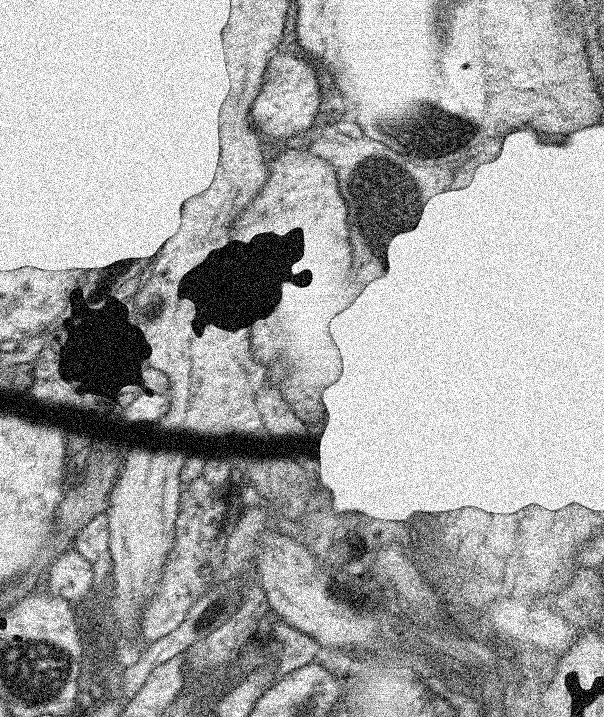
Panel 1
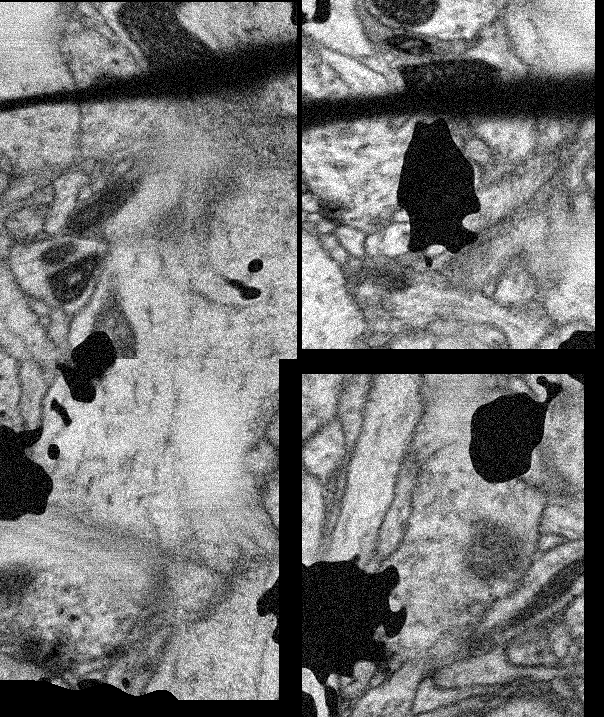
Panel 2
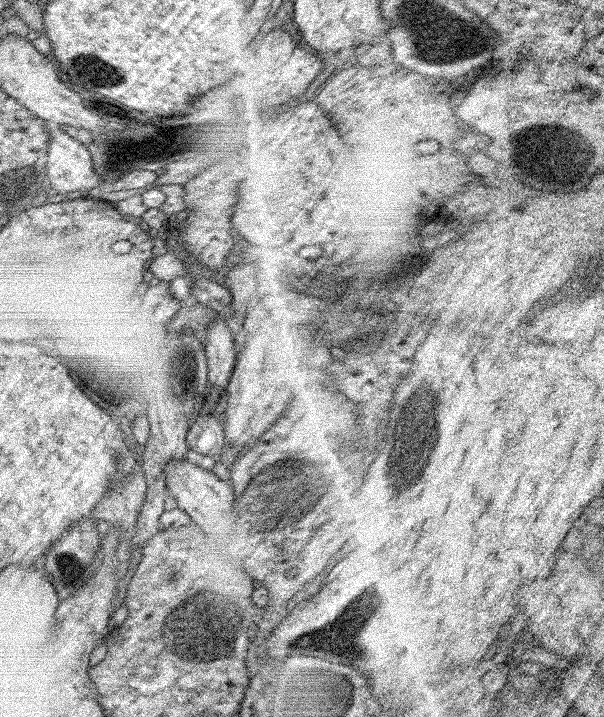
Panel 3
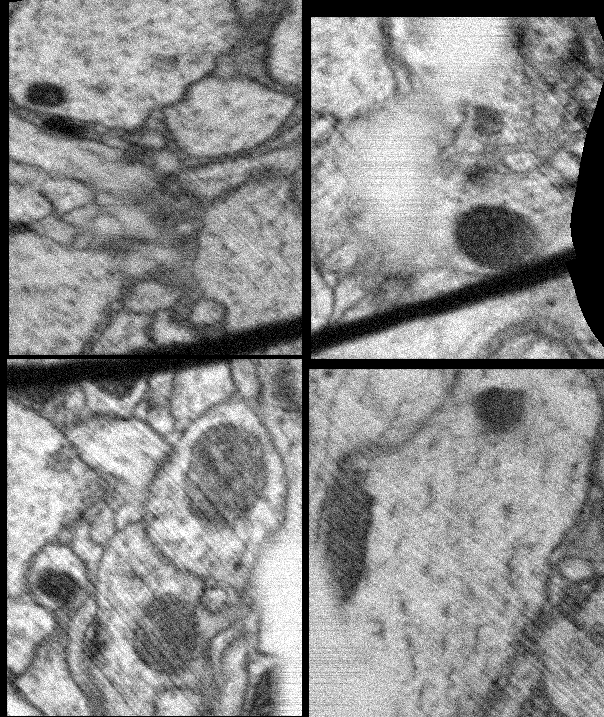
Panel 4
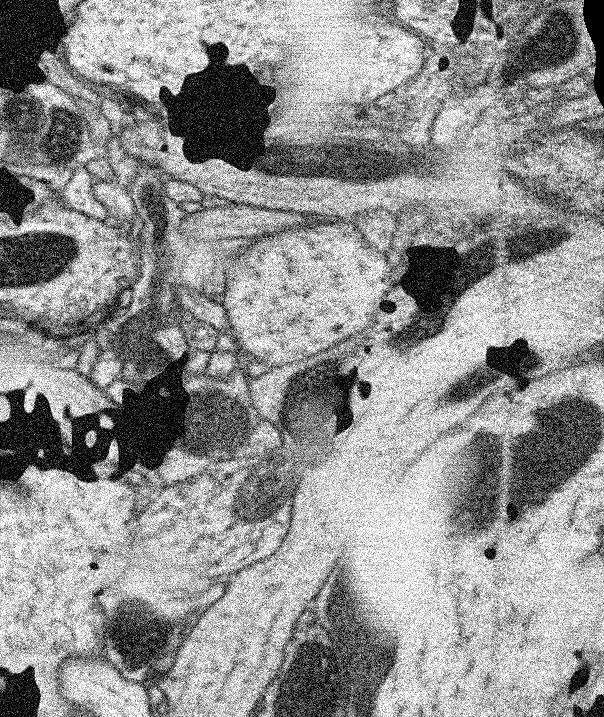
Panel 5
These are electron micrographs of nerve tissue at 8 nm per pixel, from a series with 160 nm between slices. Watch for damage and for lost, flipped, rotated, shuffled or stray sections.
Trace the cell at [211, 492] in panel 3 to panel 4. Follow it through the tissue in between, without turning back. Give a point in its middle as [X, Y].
[131, 449]

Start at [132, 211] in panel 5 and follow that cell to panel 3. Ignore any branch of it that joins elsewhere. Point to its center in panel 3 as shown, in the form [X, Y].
[71, 168]

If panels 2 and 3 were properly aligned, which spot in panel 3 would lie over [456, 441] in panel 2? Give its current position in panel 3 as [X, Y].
[182, 532]

